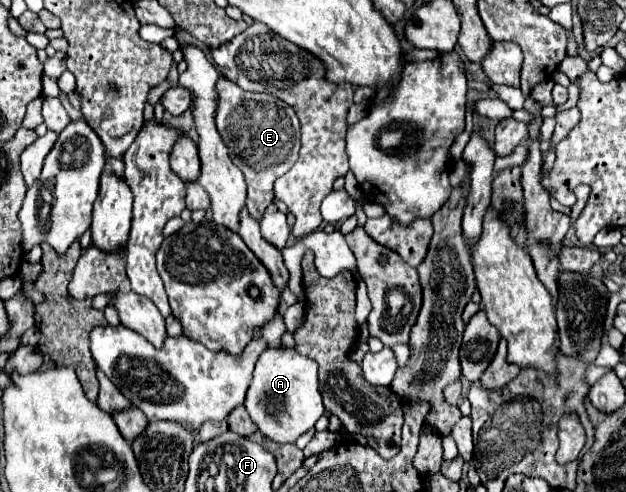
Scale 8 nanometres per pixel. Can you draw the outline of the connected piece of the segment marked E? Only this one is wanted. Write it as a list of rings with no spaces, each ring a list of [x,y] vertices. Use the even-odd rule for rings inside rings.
[[[220,78],[216,82],[218,106],[216,106],[216,130],[224,140],[232,162],[242,170],[248,184],[246,208],[252,218],[260,222],[264,208],[274,200],[274,180],[286,174],[298,160],[300,150],[300,124],[294,110],[280,98],[266,92],[246,92],[234,82]]]

